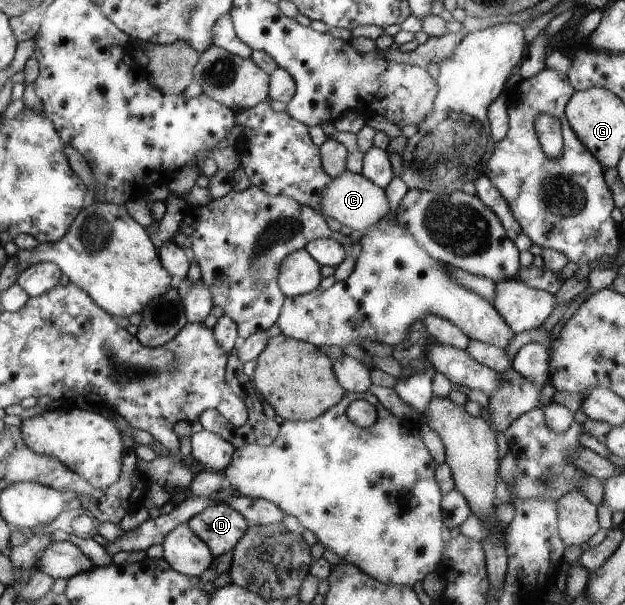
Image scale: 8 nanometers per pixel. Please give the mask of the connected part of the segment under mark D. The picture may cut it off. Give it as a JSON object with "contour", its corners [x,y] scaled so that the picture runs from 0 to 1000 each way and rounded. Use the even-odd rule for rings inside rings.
{"contour":[[[357,826],[328,838],[322,848],[298,861],[302,874],[333,901],[341,921],[373,911],[395,874],[397,856],[379,841],[374,828]]]}

